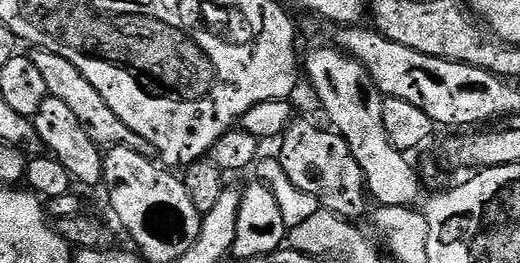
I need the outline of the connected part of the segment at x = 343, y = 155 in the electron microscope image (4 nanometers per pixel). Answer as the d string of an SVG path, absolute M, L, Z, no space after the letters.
M294 119L287 131L281 134L279 144L279 160L283 171L287 171L287 179L291 179L299 191L315 195L318 206L326 214L334 213L346 219L357 219L355 217L364 215L367 202L365 176L351 147L340 133L311 127L307 119Z

